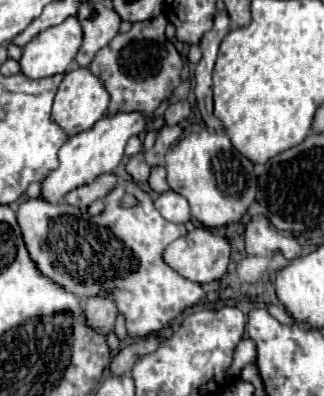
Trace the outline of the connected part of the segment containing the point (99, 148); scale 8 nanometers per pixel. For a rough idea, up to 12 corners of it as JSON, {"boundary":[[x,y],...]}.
{"boundary":[[152,115],[102,117],[60,149],[60,167],[42,181],[42,197],[64,195],[122,161],[130,137]]}

